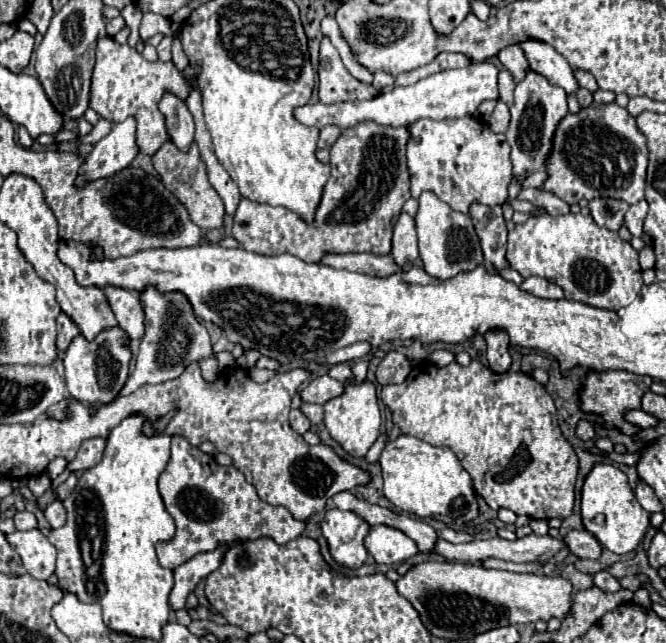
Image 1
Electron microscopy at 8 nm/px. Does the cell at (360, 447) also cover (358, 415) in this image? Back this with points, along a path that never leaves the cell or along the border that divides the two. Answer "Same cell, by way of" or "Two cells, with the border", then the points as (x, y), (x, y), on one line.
Same cell, by way of (352, 424)

